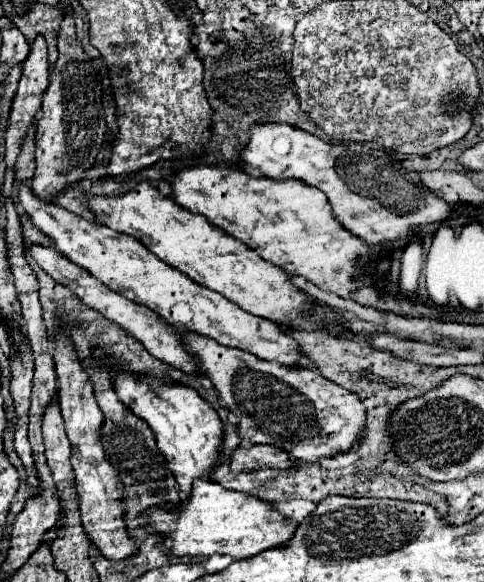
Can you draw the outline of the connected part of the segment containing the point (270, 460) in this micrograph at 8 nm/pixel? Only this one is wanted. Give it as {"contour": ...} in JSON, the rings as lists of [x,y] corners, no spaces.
{"contour":[[[252,445],[252,447],[240,447],[234,451],[230,469],[234,473],[240,471],[254,471],[254,469],[292,469],[296,463],[290,459],[286,451],[280,451],[278,447],[268,447],[268,445]]]}

